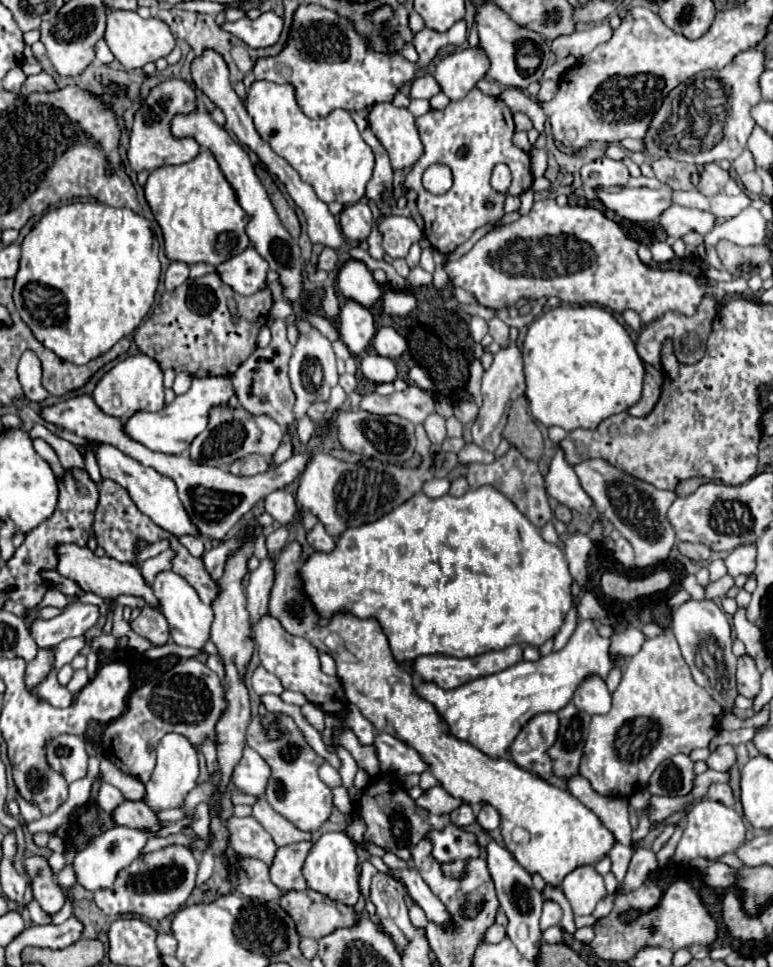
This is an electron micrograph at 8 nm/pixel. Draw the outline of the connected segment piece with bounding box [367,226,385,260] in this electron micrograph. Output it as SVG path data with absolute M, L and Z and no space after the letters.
M373 226L373 232L371 232L371 236L369 236L369 254L371 254L371 258L375 258L375 260L381 260L383 258L383 248L381 248L381 236L379 236L379 230L377 230L377 226Z

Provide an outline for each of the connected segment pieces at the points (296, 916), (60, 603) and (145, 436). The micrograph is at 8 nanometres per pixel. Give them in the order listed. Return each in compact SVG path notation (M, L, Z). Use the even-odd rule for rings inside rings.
M311 888L283 892L281 908L293 918L299 936L311 936L315 940L331 934L335 928L351 926L355 922L353 908L347 908Z
M49 588L47 592L45 592L45 596L43 596L43 600L36 608L37 610L41 610L41 608L47 606L57 606L57 608L65 608L69 604L69 598L65 596L65 594L61 594L59 590L55 590L55 588Z
M209 376L209 378L193 378L191 388L181 394L175 396L175 400L171 404L165 404L163 410L159 412L135 412L133 416L129 416L123 424L123 432L147 446L153 452L163 452L163 454L181 454L189 448L191 440L203 432L203 428L207 428L207 412L215 406L215 404L227 404L229 398L233 396L233 384L229 376Z

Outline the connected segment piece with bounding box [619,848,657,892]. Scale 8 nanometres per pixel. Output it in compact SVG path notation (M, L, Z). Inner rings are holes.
M633 848L633 858L627 870L625 880L619 884L623 892L637 890L653 872L657 870L657 860L653 852L647 852L645 848Z

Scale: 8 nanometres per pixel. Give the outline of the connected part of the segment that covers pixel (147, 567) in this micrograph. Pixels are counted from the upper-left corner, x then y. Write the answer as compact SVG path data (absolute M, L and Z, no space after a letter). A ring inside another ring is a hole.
M165 550L165 552L161 552L159 556L145 560L145 562L141 564L141 574L145 576L145 580L147 580L147 584L149 584L149 582L155 580L155 576L157 576L159 572L167 570L169 566L171 566L171 552Z

